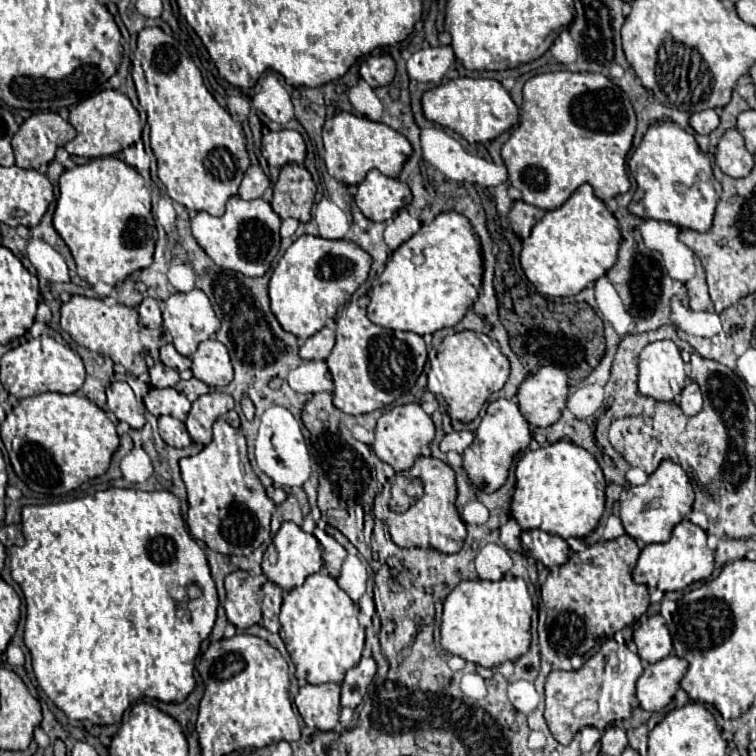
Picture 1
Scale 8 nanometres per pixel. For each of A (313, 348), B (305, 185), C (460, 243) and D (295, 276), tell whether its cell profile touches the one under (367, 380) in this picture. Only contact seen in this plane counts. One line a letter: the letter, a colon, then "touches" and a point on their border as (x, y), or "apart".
A: touches (334, 344)
B: apart
C: touches (388, 327)
D: touches (339, 309)

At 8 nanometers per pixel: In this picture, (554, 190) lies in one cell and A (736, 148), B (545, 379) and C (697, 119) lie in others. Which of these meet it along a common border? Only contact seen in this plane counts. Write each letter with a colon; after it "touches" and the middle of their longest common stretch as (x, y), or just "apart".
A: apart
B: apart
C: apart

